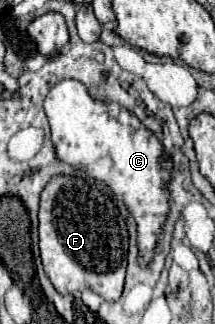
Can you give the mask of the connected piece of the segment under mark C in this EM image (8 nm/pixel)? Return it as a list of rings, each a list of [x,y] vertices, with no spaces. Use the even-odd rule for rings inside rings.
[[[78,80],[58,82],[44,100],[44,112],[52,128],[52,142],[58,158],[72,166],[84,166],[90,176],[106,182],[124,200],[138,222],[140,262],[150,262],[168,214],[164,182],[172,172],[170,162],[160,162],[164,152],[156,136],[128,110],[122,110],[120,118],[108,116],[106,104],[90,98],[84,84]]]

